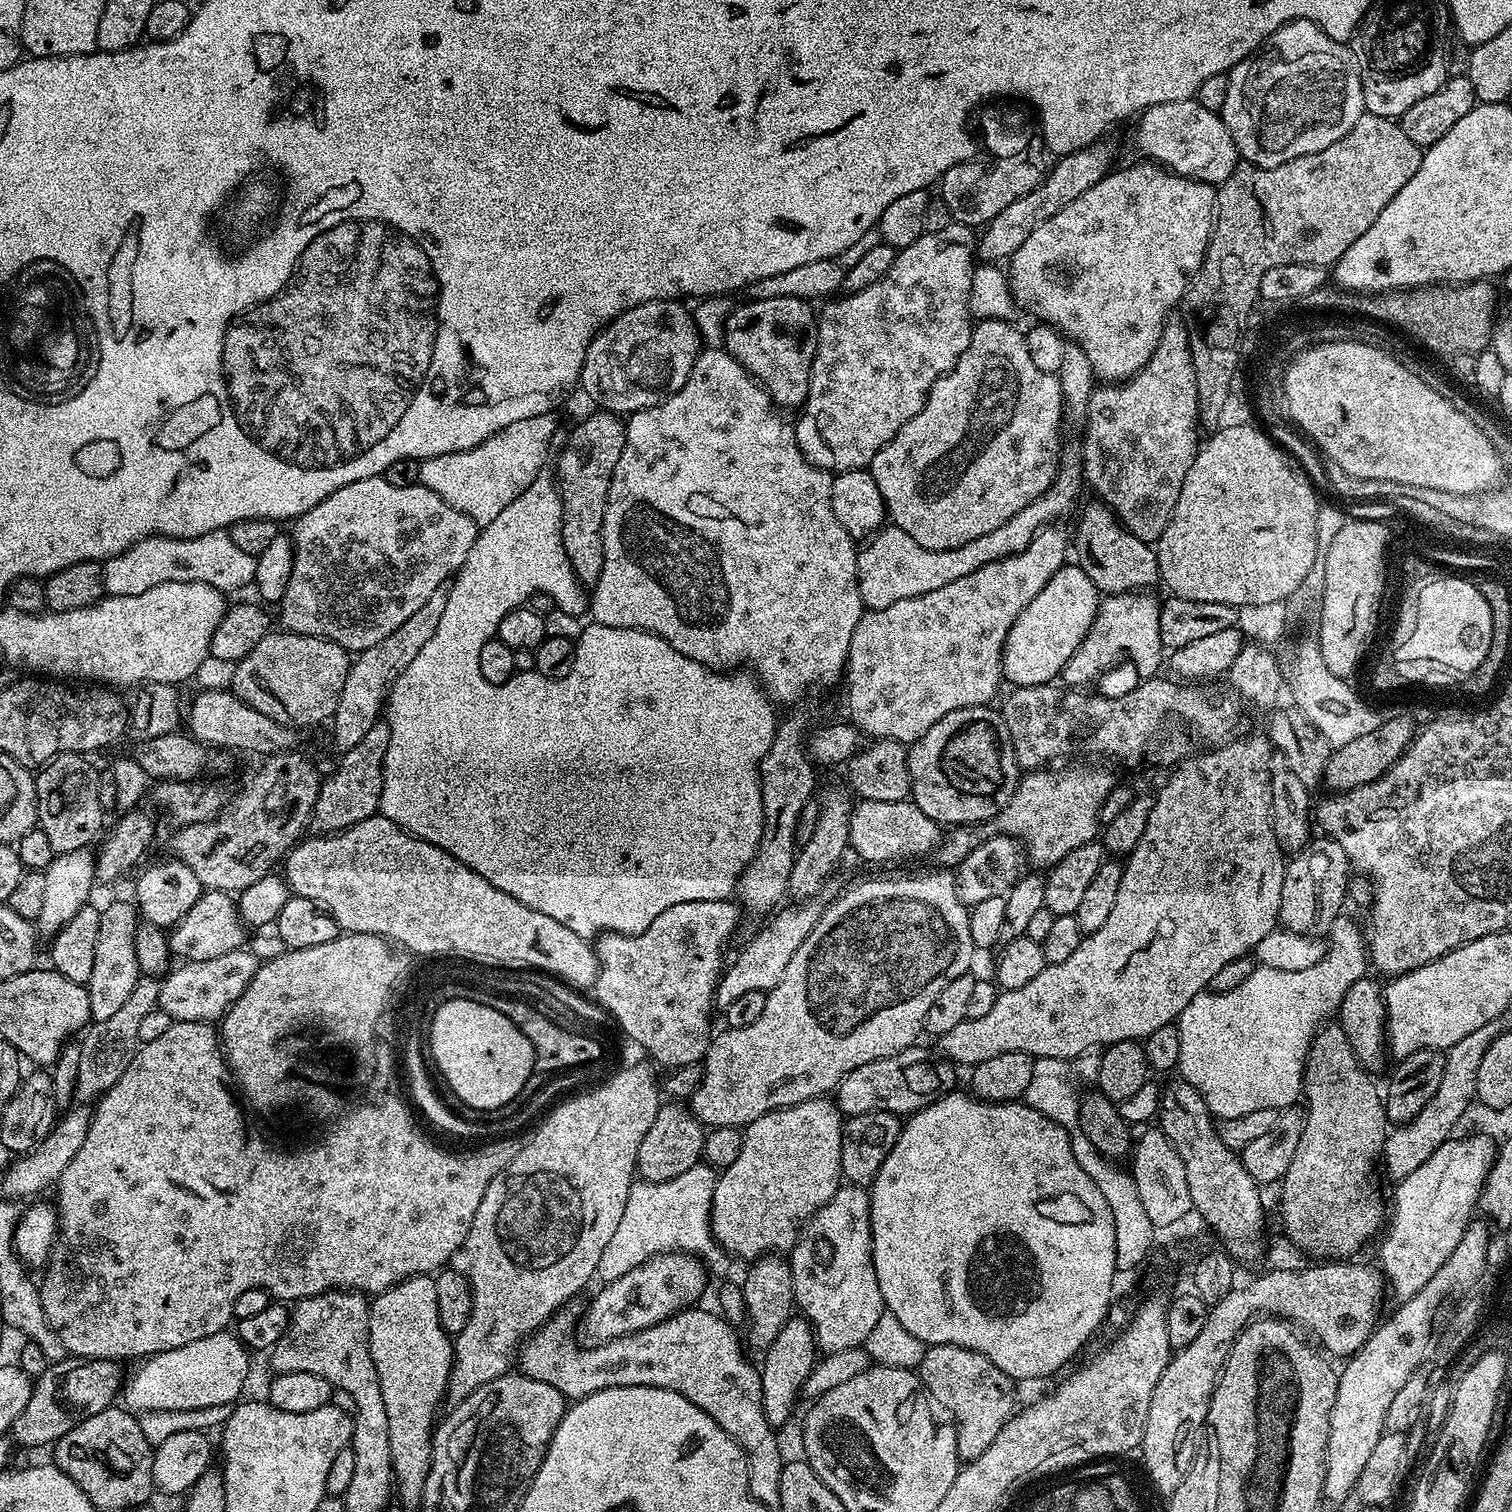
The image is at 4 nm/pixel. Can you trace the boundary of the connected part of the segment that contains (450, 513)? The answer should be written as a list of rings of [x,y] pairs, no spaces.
[[[383,475],[334,490],[318,506],[296,517],[291,528],[296,548],[294,570],[290,570],[290,586],[286,586],[286,594],[278,602],[283,631],[338,642],[350,654],[378,646],[386,634],[394,634],[410,614],[441,591],[466,562],[478,533],[469,516],[442,502],[434,490],[423,488],[420,483],[390,486]]]

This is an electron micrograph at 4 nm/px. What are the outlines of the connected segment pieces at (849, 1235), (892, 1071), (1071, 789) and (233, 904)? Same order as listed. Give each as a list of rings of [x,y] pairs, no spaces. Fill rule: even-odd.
[[[845,1183],[836,1191],[834,1198],[830,1198],[830,1202],[826,1202],[826,1206],[817,1210],[804,1225],[800,1240],[790,1253],[796,1308],[805,1320],[812,1323],[817,1349],[824,1354],[861,1347],[870,1330],[874,1330],[878,1318],[886,1310],[882,1290],[878,1290],[878,1278],[874,1274],[872,1261],[871,1201],[867,1187]]]
[[[913,1046],[890,1058],[882,1058],[878,1062],[866,1062],[866,1066],[858,1066],[858,1070],[850,1070],[850,1074],[846,1078],[842,1078],[840,1085],[834,1089],[837,1108],[845,1117],[870,1114],[871,1112],[893,1112],[895,1116],[903,1117],[905,1114],[920,1112],[934,1101],[941,1100],[943,1096],[948,1095],[957,1087],[957,1069],[951,1060],[947,1058],[935,1060],[926,1049],[920,1047]]]
[[[1092,764],[1060,767],[1064,766],[1049,766],[1021,775],[1020,785],[994,821],[1003,835],[1022,841],[1027,863],[1029,860],[1040,870],[1050,869],[1070,850],[1097,839],[1100,807],[1114,785],[1114,779],[1104,768],[1095,768]]]
[[[204,890],[186,918],[168,932],[168,945],[173,957],[181,956],[181,961],[210,962],[210,958],[222,958],[222,954],[241,951],[246,944],[244,932],[246,925],[240,917],[237,901],[227,892]]]

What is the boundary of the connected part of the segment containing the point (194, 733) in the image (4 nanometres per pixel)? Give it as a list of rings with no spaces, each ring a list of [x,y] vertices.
[[[200,690],[192,700],[192,713],[187,713],[186,728],[192,739],[207,744],[209,748],[235,752],[257,752],[260,758],[276,755],[277,752],[291,752],[297,747],[297,733],[288,724],[274,722],[266,714],[258,714],[246,702],[236,697],[235,692],[225,690]]]

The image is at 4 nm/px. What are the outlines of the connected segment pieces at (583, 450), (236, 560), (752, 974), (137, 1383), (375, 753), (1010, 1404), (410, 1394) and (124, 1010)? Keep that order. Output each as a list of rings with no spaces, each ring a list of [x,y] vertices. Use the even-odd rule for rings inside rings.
[[[596,410],[576,429],[567,433],[564,447],[559,449],[560,461],[554,467],[555,481],[559,487],[562,506],[561,534],[566,556],[573,572],[584,586],[595,586],[602,574],[604,561],[604,507],[608,501],[608,487],[614,466],[622,458],[622,446],[626,442],[626,424],[617,413]]]
[[[227,530],[202,534],[198,538],[148,536],[122,554],[103,561],[104,591],[109,596],[146,594],[162,582],[206,582],[215,584],[225,594],[236,592],[256,579],[256,557],[244,553]]]
[[[816,902],[792,907],[796,908],[781,907],[761,932],[756,932],[749,938],[748,945],[737,954],[736,961],[733,964],[731,961],[723,969],[714,997],[717,1009],[728,1008],[730,1002],[734,1002],[734,998],[742,998],[742,994],[750,994],[750,990],[769,993],[774,986],[778,986],[778,982],[782,982],[782,974],[786,970],[786,965],[790,963],[790,958],[794,958],[794,950],[802,946],[822,911],[821,905],[816,905]]]
[[[228,1330],[210,1334],[210,1338],[198,1338],[198,1342],[186,1342],[186,1346],[178,1346],[174,1350],[166,1350],[157,1356],[147,1357],[141,1363],[144,1365],[123,1385],[122,1400],[123,1398],[125,1400],[123,1403],[136,1414],[152,1411],[198,1410],[202,1407],[231,1405],[241,1399],[240,1391],[248,1380],[248,1356],[250,1356],[249,1349],[245,1348]]]
[[[378,722],[366,734],[366,738],[358,742],[358,746],[339,757],[340,765],[329,776],[327,773],[323,777],[310,821],[311,827],[317,833],[345,832],[350,826],[379,813],[386,746],[390,746],[390,730],[387,723]]]
[[[933,1344],[925,1347],[918,1375],[929,1397],[952,1415],[950,1420],[956,1429],[956,1454],[961,1461],[978,1458],[978,1454],[998,1438],[998,1430],[1002,1430],[1017,1411],[1017,1381],[1002,1374],[986,1354],[978,1354],[962,1346]]]
[[[431,1275],[412,1276],[396,1284],[393,1288],[387,1288],[384,1292],[375,1293],[371,1297],[368,1306],[368,1341],[370,1342],[370,1358],[374,1358],[374,1370],[378,1370],[378,1378],[382,1386],[382,1402],[386,1405],[386,1418],[390,1426],[390,1458],[392,1459],[392,1475],[395,1483],[400,1488],[400,1500],[406,1507],[412,1508],[421,1503],[424,1499],[424,1483],[432,1470],[432,1450],[434,1447],[434,1436],[432,1440],[432,1423],[436,1420],[436,1407],[440,1399],[445,1399],[448,1390],[448,1379],[452,1373],[452,1350],[454,1347],[453,1337],[442,1326],[438,1318],[438,1294],[436,1293],[436,1281]]]
[[[141,975],[134,990],[115,1014],[91,1023],[79,1041],[78,1078],[75,1099],[82,1104],[95,1101],[112,1088],[114,1082],[134,1060],[140,1047],[139,1025],[159,1005],[161,983],[153,976]]]

